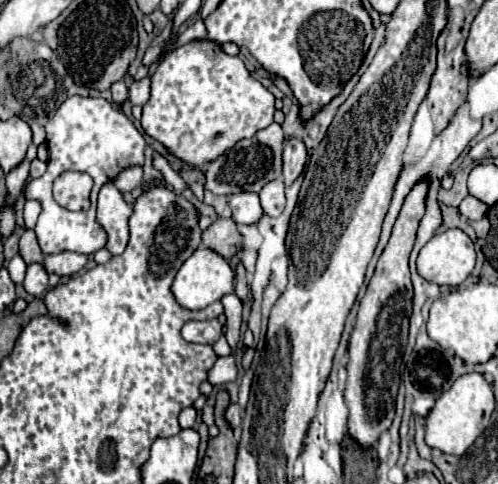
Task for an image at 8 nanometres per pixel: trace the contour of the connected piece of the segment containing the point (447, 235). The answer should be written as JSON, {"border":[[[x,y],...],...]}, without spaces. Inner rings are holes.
{"border":[[[461,229],[437,233],[419,253],[417,271],[437,285],[461,285],[475,267],[475,245]]]}

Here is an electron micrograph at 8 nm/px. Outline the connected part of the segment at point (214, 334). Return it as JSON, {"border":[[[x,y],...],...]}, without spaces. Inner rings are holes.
{"border":[[[219,319],[209,321],[189,321],[183,327],[183,337],[193,343],[215,343],[223,333],[223,323]]]}

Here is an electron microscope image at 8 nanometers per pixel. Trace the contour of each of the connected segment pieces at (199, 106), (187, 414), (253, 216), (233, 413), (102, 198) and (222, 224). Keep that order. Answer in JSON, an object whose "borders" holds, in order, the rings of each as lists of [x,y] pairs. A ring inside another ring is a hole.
{"borders":[[[[195,39],[161,61],[151,79],[151,99],[143,105],[141,127],[171,155],[205,173],[209,161],[273,123],[273,103],[275,97],[251,77],[239,57],[225,55],[209,39]]],[[[191,405],[191,407],[185,407],[181,413],[179,413],[179,425],[183,429],[189,429],[195,425],[195,419],[197,419],[197,409]]],[[[257,193],[229,195],[229,207],[233,211],[233,219],[239,225],[253,225],[263,215],[263,207],[259,203],[259,195]]],[[[229,405],[225,411],[225,421],[229,423],[231,429],[239,429],[241,427],[241,407],[239,405]]],[[[105,183],[99,191],[97,221],[107,231],[107,245],[113,255],[121,255],[129,243],[129,217],[133,215],[133,205],[125,201],[123,193],[113,185]]],[[[217,219],[211,223],[211,227],[203,233],[203,245],[217,251],[225,259],[231,259],[237,255],[243,247],[243,235],[237,229],[237,223],[229,219]]]]}

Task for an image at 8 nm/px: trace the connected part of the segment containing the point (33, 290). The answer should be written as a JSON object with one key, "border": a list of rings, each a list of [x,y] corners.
{"border":[[[37,263],[29,265],[23,287],[25,287],[27,293],[31,293],[35,297],[43,295],[47,291],[47,287],[49,287],[49,273],[45,273],[45,267],[37,265]]]}

